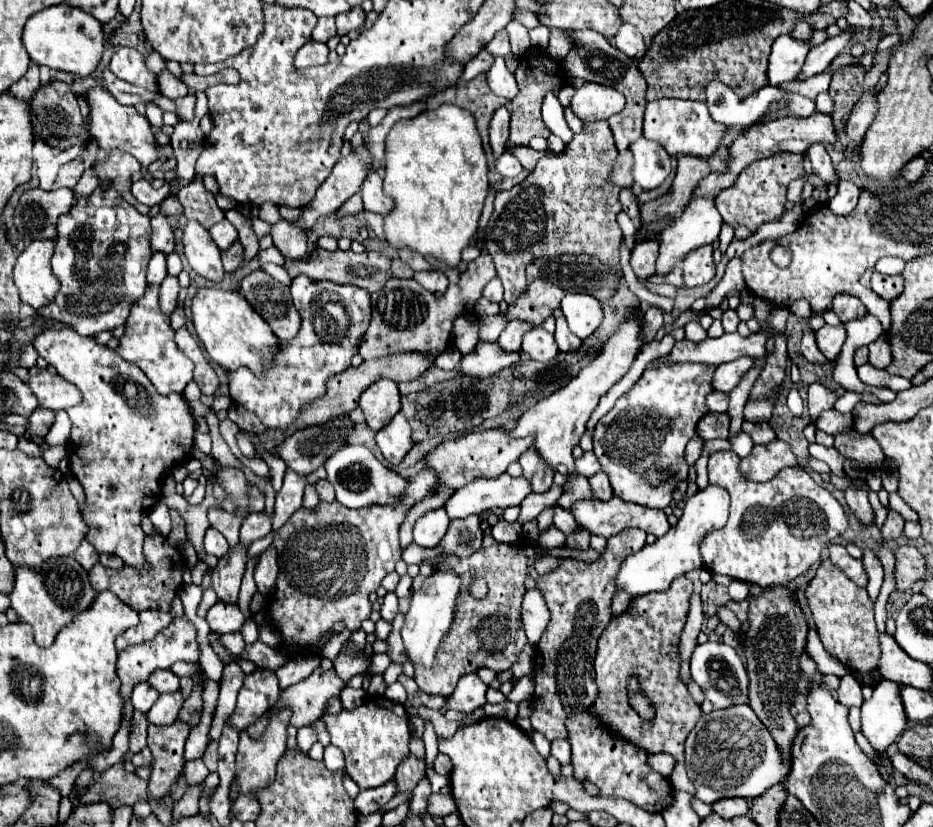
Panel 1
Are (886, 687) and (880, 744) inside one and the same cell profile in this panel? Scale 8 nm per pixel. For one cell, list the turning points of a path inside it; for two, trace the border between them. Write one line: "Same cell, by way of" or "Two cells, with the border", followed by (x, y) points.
Same cell, by way of (884, 716)

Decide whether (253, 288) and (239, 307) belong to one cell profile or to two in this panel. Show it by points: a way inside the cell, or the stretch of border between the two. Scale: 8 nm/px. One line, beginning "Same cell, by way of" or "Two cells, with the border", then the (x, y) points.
Two cells, with the border (240, 290), (245, 300), (253, 307), (253, 310), (269, 324), (273, 334), (277, 336), (280, 342)

